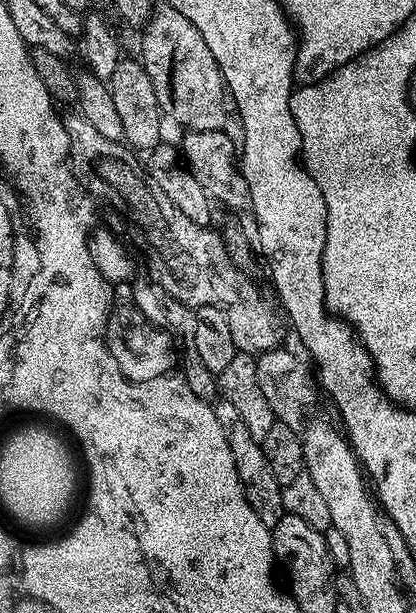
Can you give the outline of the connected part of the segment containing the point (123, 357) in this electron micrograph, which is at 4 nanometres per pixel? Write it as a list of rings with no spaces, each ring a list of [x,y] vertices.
[[[115,300],[106,319],[106,347],[120,368],[120,373],[135,385],[169,374],[177,364],[178,350],[165,328],[160,328],[140,315],[133,302]]]

